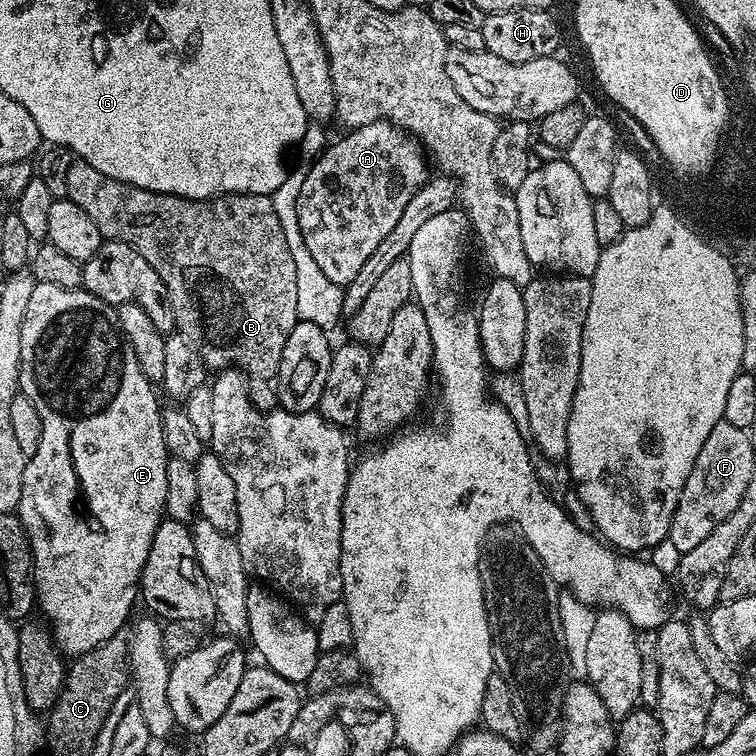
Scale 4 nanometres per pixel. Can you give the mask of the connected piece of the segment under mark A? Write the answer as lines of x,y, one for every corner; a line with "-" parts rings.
372,120
344,135
348,136
333,144
331,141
309,163
313,164
307,165
304,180
296,189
296,221
302,230
306,250
310,250
310,258
318,262
322,274
326,274
330,282
341,286
347,286
354,274
362,270
366,258
370,258
370,254
374,254
374,249
378,247
378,242
390,234
390,229
398,222
402,210
406,210
410,198
414,198
414,194
418,194
430,179
421,141
393,121

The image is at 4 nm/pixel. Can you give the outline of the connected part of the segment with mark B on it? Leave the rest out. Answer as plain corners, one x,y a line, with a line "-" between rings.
79,158
73,159
66,170
66,190
68,191
67,199
73,200
78,206
82,206
82,210
86,210
86,214
90,214
90,218
94,218
94,226
98,226
104,240
117,240
134,246
138,250
138,254
142,254
142,258
146,258
146,262
150,262
150,266
154,266
158,278
162,278
164,289
168,295
168,310
172,314
175,331
191,344
205,369
225,370
233,368
239,370
246,377
248,395
252,397
253,401
259,402
261,405
268,403
271,405
274,400
273,385
276,383
276,375
280,369
282,346
286,346
286,338
290,338
290,330
294,330
298,319
296,315
298,284
294,274
294,258
290,258
290,250
286,246
286,234
282,230
282,222
278,218
278,210
274,206
272,196
227,192
224,196
211,196
209,200
191,200
181,196
142,190
138,186
118,182
114,178
102,174
102,170
94,170
94,166
90,166
90,162

